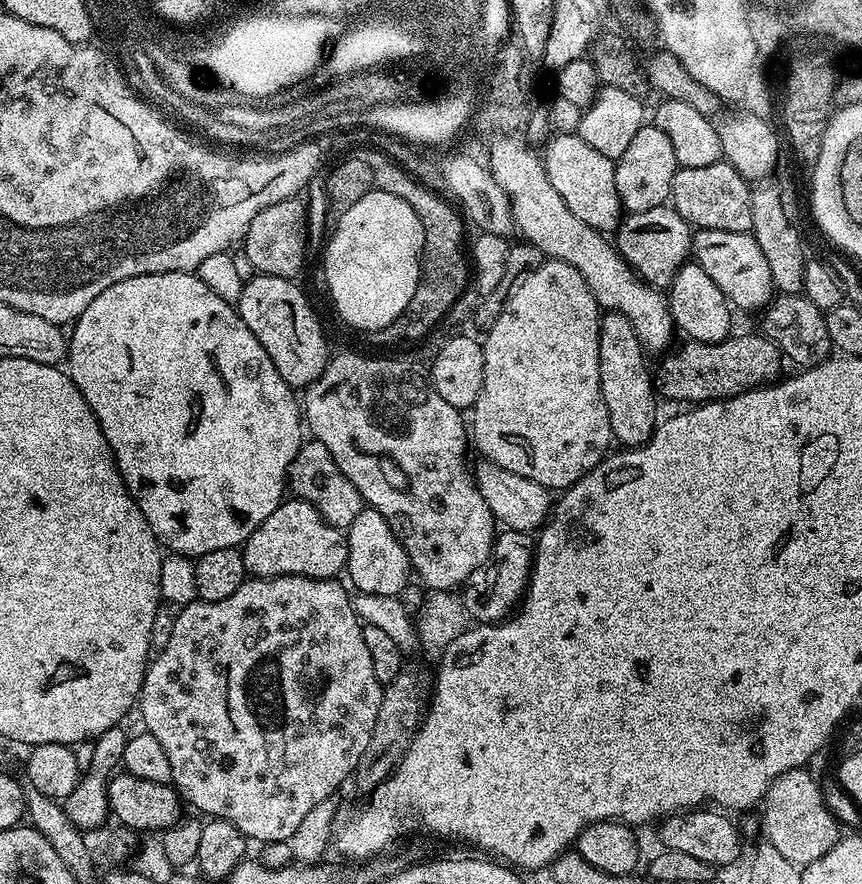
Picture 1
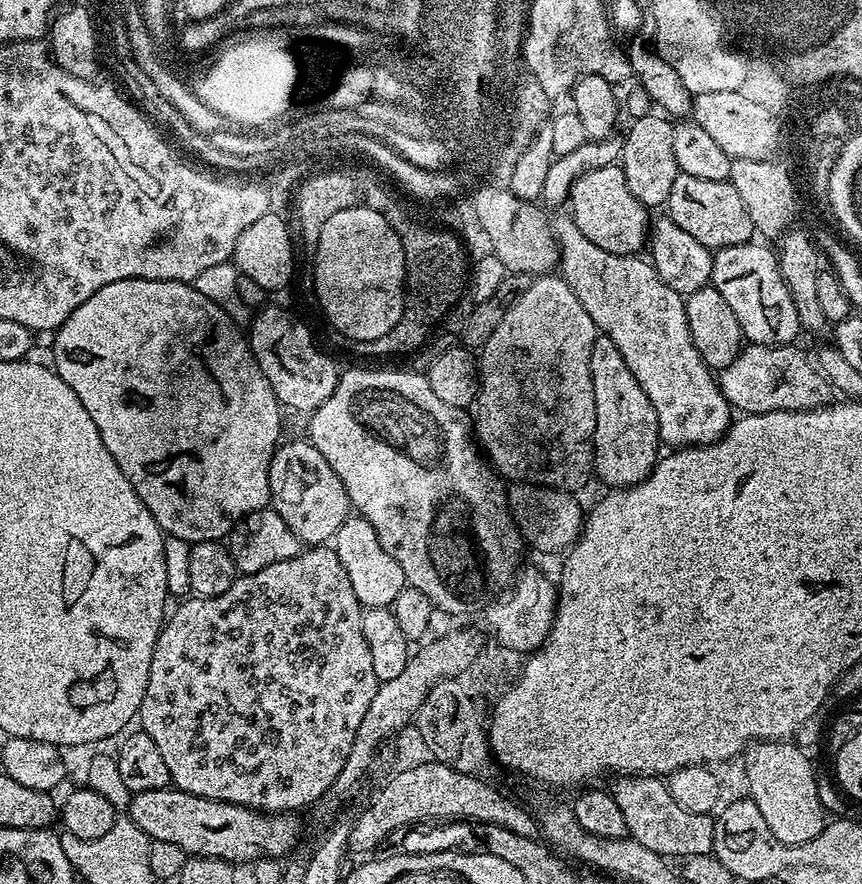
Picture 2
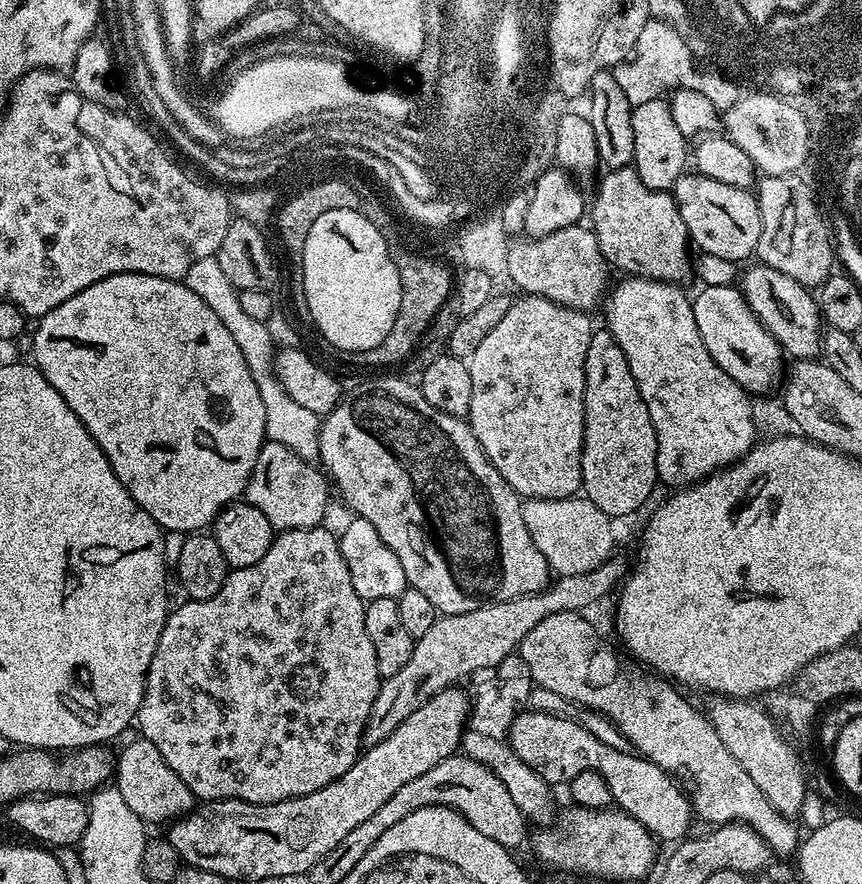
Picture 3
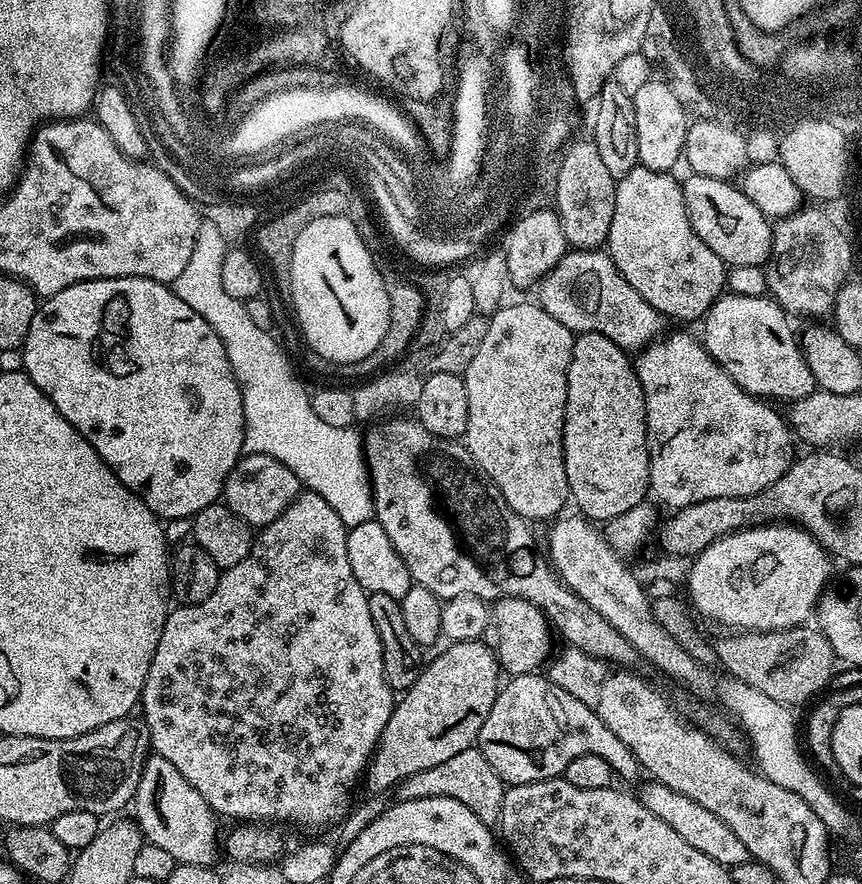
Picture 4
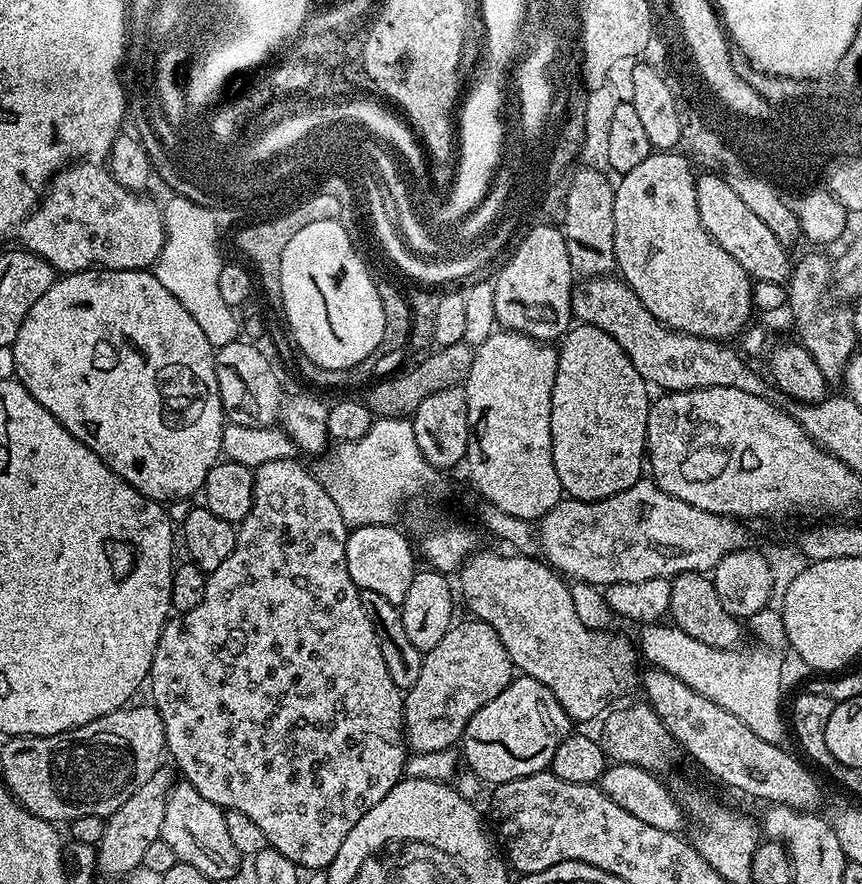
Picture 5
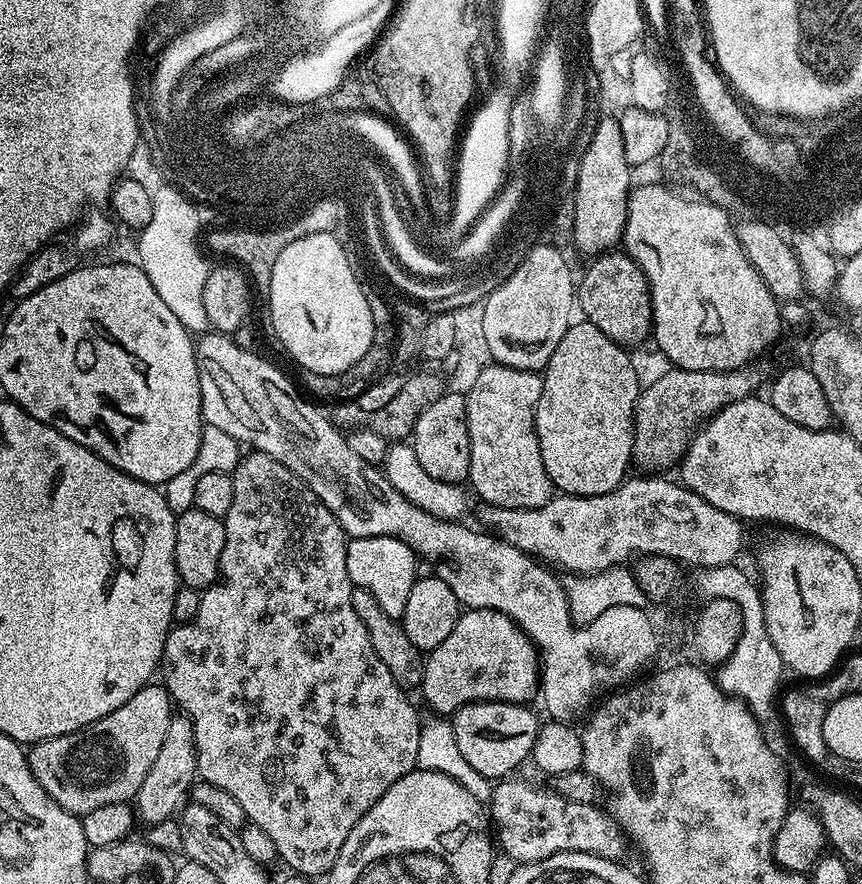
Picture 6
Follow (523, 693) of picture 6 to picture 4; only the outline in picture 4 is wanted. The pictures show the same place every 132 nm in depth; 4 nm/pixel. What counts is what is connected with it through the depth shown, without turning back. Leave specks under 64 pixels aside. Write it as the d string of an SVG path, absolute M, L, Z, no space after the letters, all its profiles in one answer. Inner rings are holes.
M483 639L458 641L449 643L433 658L423 665L420 677L393 703L390 722L386 722L386 730L382 730L376 750L366 769L366 784L372 794L387 793L401 784L411 775L422 770L430 770L432 766L449 761L454 754L461 754L476 744L478 734L482 730L482 722L486 722L486 714L490 714L490 706L494 706L494 698L502 687L502 669L496 653L491 647L484 645Z

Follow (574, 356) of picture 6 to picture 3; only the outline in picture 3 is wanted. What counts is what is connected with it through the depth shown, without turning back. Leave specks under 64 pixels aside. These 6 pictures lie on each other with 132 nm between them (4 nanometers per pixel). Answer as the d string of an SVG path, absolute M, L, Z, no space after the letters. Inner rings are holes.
M607 330L593 331L590 338L590 346L586 346L586 364L584 366L584 445L582 446L582 492L602 514L619 518L636 512L652 496L652 491L658 488L656 475L656 459L658 458L658 438L654 434L654 422L650 422L650 410L646 410L646 402L634 382L634 374L630 374L630 365L626 363L626 354L622 354L622 346L613 338Z

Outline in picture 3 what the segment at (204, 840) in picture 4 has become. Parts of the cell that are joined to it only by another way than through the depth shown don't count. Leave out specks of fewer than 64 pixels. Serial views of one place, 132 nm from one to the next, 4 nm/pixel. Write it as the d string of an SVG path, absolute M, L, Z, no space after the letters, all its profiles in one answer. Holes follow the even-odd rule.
M135 738L124 749L120 756L114 760L114 787L121 792L123 801L130 809L134 810L138 818L144 821L145 825L164 824L179 820L192 811L194 807L194 797L190 786L166 766L166 758L158 754L158 746L154 742L143 738Z

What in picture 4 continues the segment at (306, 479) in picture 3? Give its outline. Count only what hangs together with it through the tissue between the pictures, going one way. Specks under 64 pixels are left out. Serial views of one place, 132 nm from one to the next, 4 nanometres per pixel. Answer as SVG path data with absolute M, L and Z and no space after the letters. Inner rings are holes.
M244 454L226 478L222 503L234 510L234 514L238 514L242 522L246 522L254 530L259 530L274 522L274 518L278 518L278 514L282 514L286 506L296 501L301 491L300 479L294 474L294 470L286 470L282 462L266 454Z

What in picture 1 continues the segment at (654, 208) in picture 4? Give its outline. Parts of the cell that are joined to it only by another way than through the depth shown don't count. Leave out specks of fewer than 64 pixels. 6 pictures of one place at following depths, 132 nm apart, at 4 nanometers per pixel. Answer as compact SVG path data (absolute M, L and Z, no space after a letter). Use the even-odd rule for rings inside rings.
M579 134L553 135L542 149L544 149L544 152L542 151L544 169L550 178L550 186L554 186L554 190L558 190L558 194L562 194L562 202L566 202L566 206L570 206L571 212L577 218L582 218L582 222L586 222L586 226L605 234L615 233L616 229L620 227L622 205L616 189L616 165L613 160L588 145Z

